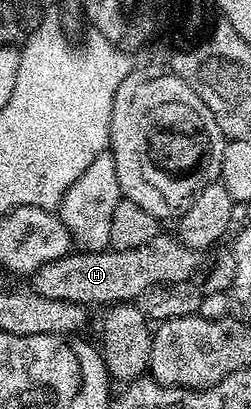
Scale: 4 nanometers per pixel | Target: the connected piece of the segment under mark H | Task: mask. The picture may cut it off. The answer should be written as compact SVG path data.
M157 233L146 245L118 251L82 251L69 253L58 261L43 263L30 276L31 290L42 297L50 297L54 301L70 301L81 303L83 307L92 309L107 308L113 303L130 303L139 300L154 285L163 283L186 283L198 269L200 255L190 249L175 234Z

